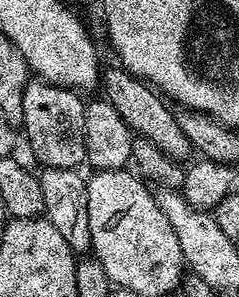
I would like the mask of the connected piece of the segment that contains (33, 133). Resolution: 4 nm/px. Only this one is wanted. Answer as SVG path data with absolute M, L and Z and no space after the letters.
M31 80L23 92L23 138L29 141L42 167L76 170L85 162L85 103L76 90L56 86L44 80Z

